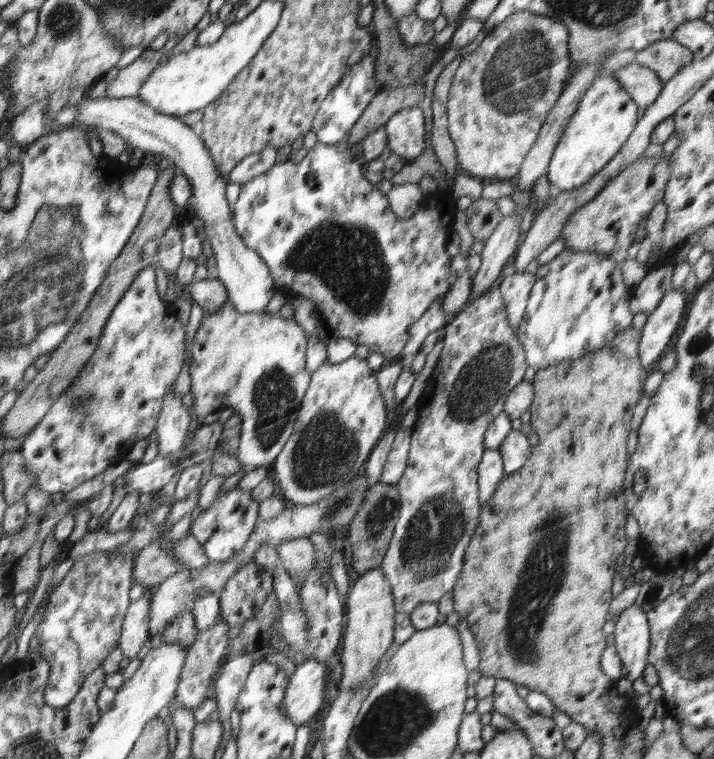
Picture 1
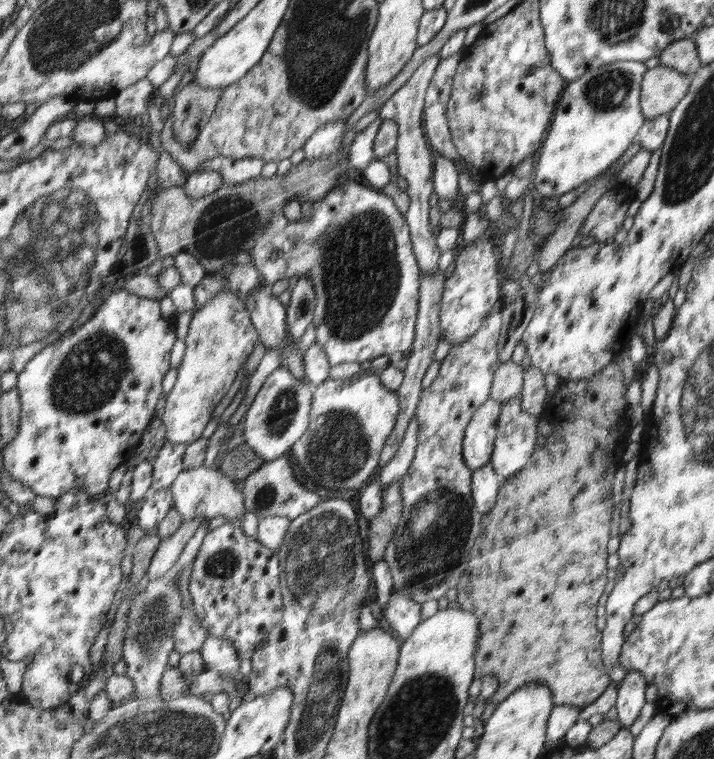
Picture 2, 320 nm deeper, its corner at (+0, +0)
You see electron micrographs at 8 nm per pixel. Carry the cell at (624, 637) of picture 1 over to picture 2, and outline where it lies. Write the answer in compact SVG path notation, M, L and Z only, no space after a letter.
M638 671L625 672L624 679L618 683L615 706L621 728L629 729L634 720L640 716L645 703L646 679Z

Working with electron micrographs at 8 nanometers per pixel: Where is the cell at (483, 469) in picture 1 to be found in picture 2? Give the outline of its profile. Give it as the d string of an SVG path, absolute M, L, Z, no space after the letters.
M490 463L472 473L472 498L476 510L482 516L495 505L501 485L502 482Z

